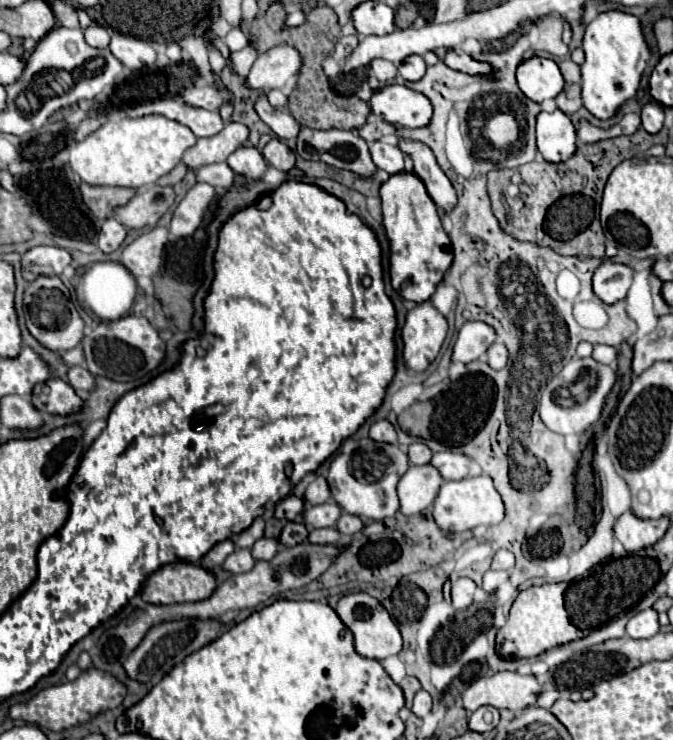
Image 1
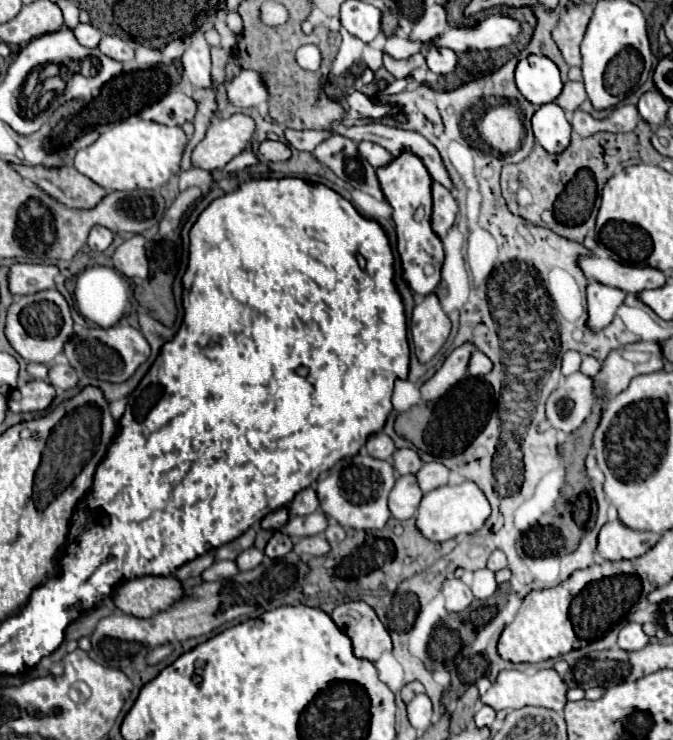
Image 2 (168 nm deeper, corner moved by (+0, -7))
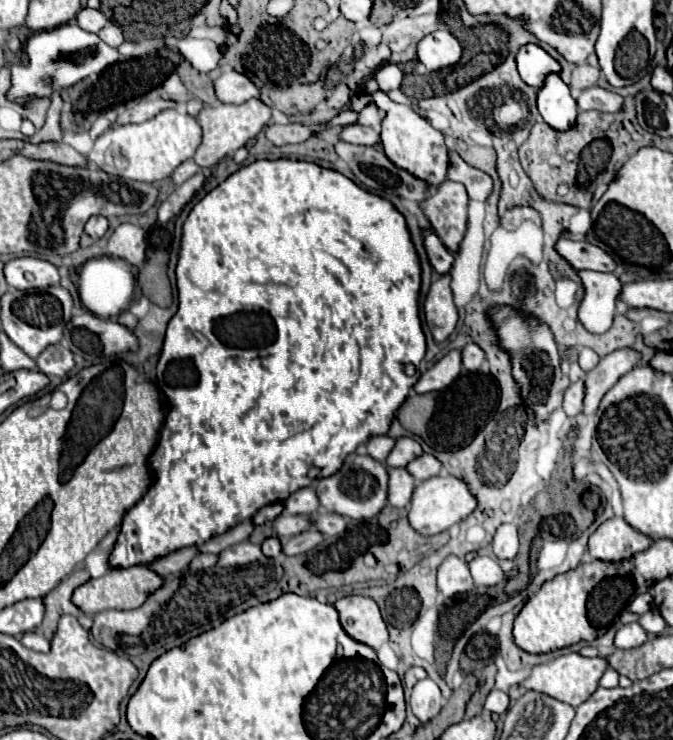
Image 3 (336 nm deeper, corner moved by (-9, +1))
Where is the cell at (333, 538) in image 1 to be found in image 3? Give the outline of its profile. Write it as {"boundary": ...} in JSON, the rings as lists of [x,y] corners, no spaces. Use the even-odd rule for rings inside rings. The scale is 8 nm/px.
{"boundary":[[[305,530],[293,538],[289,538],[285,544],[283,544],[283,552],[287,556],[295,556],[295,554],[303,554],[303,552],[309,552],[313,550],[317,544],[321,544],[323,536],[319,530]]]}

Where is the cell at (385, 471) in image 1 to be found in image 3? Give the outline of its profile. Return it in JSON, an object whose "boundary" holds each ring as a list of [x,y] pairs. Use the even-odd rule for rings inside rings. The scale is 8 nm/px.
{"boundary":[[[351,454],[341,470],[329,478],[319,478],[315,482],[315,492],[319,496],[319,502],[325,510],[341,514],[345,518],[355,518],[355,520],[369,520],[377,516],[383,506],[387,506],[387,468],[385,464],[373,460],[371,456],[359,456]]]}

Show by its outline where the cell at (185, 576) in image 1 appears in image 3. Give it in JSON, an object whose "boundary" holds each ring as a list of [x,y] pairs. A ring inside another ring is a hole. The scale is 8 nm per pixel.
{"boundary":[[[135,564],[129,568],[111,568],[105,576],[89,578],[85,584],[77,586],[73,590],[71,602],[85,616],[93,616],[93,614],[103,612],[103,610],[131,610],[131,608],[139,608],[145,602],[145,598],[151,592],[155,592],[161,584],[163,584],[161,576],[153,570],[149,570],[145,564]]]}

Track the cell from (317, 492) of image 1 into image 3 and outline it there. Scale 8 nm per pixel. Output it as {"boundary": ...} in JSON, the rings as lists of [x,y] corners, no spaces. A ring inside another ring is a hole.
{"boundary":[[[307,486],[301,488],[297,492],[293,492],[293,496],[289,496],[283,502],[283,508],[287,514],[303,514],[303,516],[311,516],[313,512],[319,510],[319,500],[315,494],[315,488]]]}

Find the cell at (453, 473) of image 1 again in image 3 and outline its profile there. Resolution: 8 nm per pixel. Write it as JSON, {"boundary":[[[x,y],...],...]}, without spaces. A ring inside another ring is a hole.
{"boundary":[[[421,454],[421,456],[417,456],[417,460],[411,460],[411,462],[407,464],[407,472],[409,472],[417,482],[423,482],[423,480],[427,480],[427,478],[437,476],[437,474],[441,472],[441,468],[443,468],[443,464],[441,464],[435,456],[431,456],[431,454]]]}

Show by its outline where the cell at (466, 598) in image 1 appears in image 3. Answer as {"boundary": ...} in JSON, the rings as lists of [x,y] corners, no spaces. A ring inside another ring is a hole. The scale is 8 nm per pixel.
{"boundary":[[[447,556],[437,570],[437,588],[447,598],[473,590],[473,578],[469,576],[467,562],[457,556]]]}

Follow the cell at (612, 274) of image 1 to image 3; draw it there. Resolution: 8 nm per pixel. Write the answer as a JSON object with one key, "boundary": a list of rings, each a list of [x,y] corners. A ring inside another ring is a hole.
{"boundary":[[[577,272],[583,282],[583,300],[579,302],[577,316],[581,324],[595,334],[603,334],[611,328],[615,316],[617,294],[621,292],[621,282],[611,272]]]}

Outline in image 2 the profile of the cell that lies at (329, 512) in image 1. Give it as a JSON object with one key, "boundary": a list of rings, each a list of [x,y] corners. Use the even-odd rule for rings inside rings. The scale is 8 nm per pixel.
{"boundary":[[[318,508],[316,512],[308,514],[308,516],[292,516],[286,524],[286,532],[294,538],[294,536],[316,536],[322,534],[324,528],[328,528],[328,518],[324,516],[324,512]]]}

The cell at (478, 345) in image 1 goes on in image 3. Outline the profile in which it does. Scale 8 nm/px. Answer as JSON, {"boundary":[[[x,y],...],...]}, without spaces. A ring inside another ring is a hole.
{"boundary":[[[451,350],[439,362],[435,362],[429,370],[425,370],[421,374],[421,378],[413,386],[413,390],[419,394],[443,390],[459,376],[459,372],[461,372],[461,354],[459,354],[459,350]]]}

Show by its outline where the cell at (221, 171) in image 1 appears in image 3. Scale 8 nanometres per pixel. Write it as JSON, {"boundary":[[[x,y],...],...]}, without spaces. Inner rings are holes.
{"boundary":[[[187,160],[187,162],[183,162],[181,166],[175,168],[175,172],[171,174],[171,180],[173,180],[175,186],[179,186],[179,184],[183,184],[185,180],[189,180],[193,174],[197,174],[199,170],[201,170],[201,168],[199,168],[193,160]]]}

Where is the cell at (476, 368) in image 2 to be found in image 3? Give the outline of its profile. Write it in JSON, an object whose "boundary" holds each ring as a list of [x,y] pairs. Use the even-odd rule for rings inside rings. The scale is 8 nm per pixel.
{"boundary":[[[467,344],[465,348],[461,348],[461,364],[465,370],[471,370],[471,372],[479,370],[483,360],[485,360],[485,354],[477,344]]]}

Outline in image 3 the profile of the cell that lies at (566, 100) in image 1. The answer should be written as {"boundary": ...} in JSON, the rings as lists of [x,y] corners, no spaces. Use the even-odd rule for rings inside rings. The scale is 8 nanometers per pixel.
{"boundary":[[[579,64],[579,66],[575,66],[575,70],[573,70],[573,74],[571,74],[571,82],[569,82],[569,86],[575,88],[575,90],[589,88],[589,86],[595,86],[595,84],[597,84],[599,76],[601,76],[599,66]]]}

